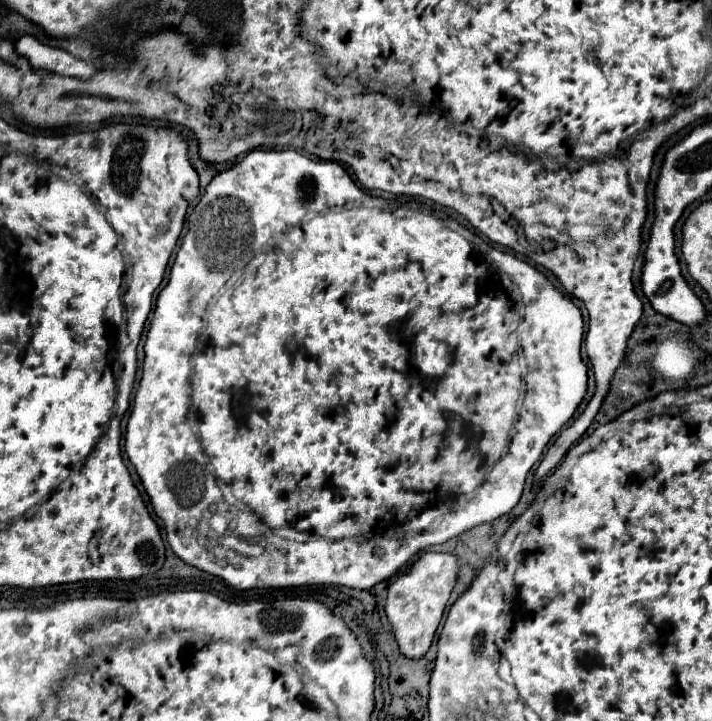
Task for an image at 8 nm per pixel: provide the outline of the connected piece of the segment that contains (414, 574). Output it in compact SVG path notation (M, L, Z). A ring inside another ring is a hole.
M420 553L418 559L410 565L410 569L398 575L390 583L388 599L386 599L386 615L392 625L398 647L406 657L418 659L428 651L434 633L440 625L440 619L444 615L452 587L456 583L456 575L458 575L458 563L454 555Z

